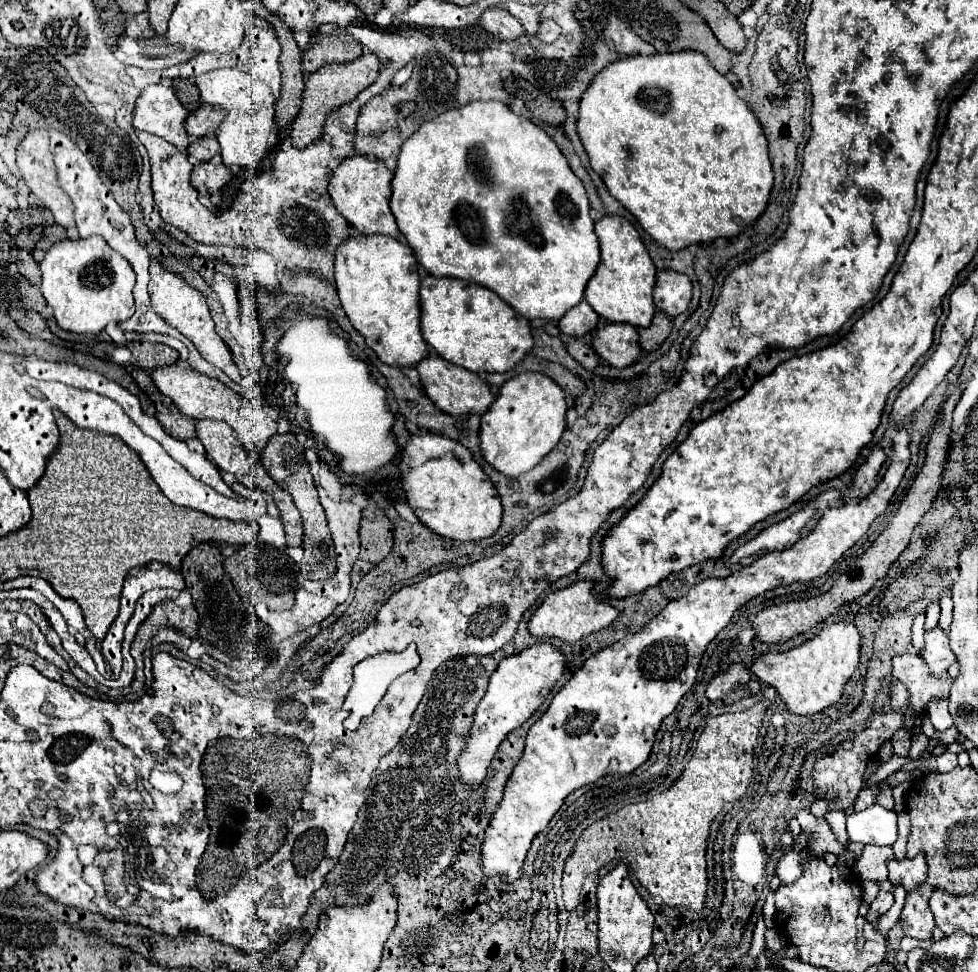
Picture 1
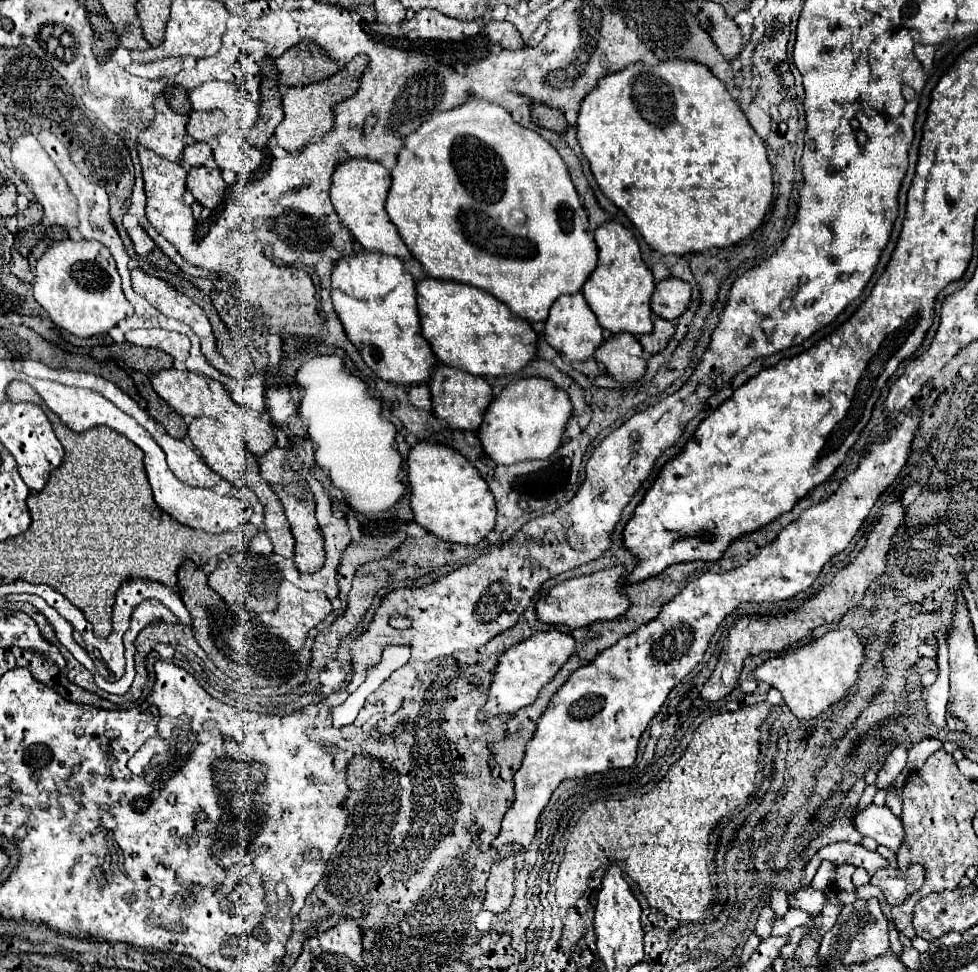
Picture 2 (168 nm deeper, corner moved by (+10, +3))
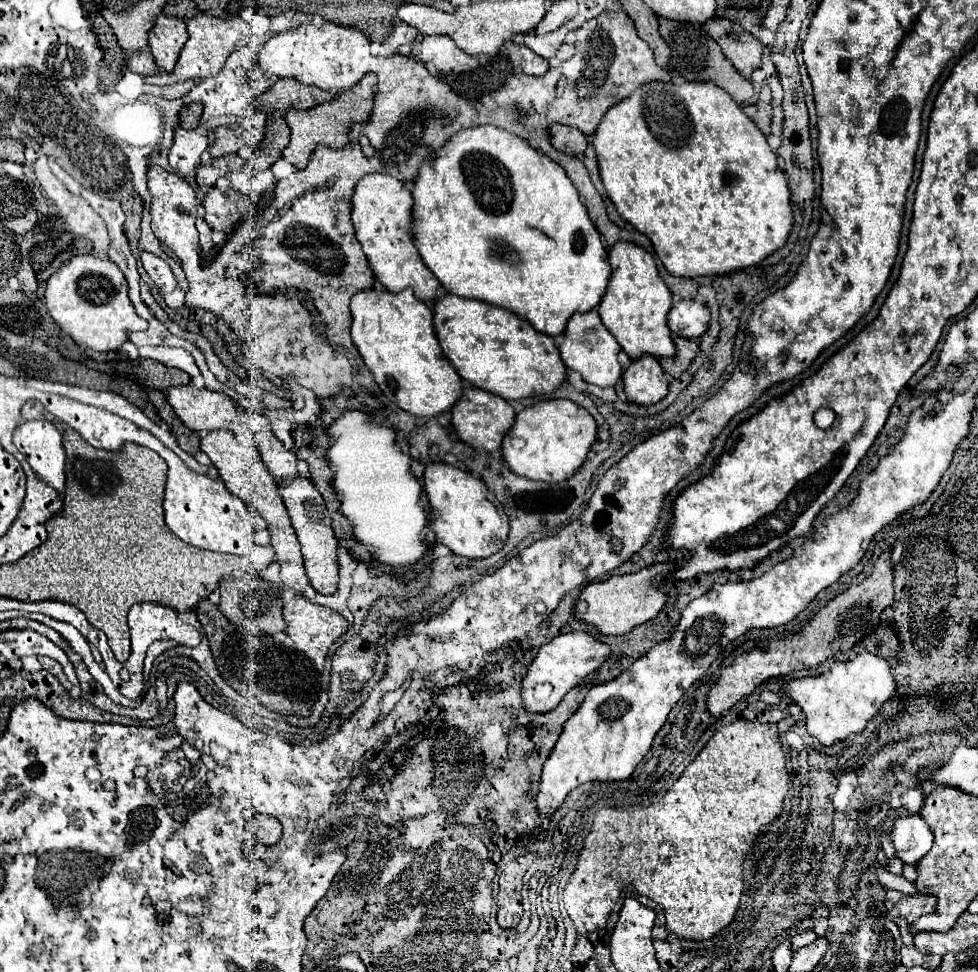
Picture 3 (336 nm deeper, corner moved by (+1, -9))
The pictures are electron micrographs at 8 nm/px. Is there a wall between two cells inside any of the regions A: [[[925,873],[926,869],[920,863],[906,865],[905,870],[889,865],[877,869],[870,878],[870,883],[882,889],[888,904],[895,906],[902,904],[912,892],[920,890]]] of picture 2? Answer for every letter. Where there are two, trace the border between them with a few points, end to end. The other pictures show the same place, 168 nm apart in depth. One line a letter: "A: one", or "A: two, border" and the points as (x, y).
A: one

